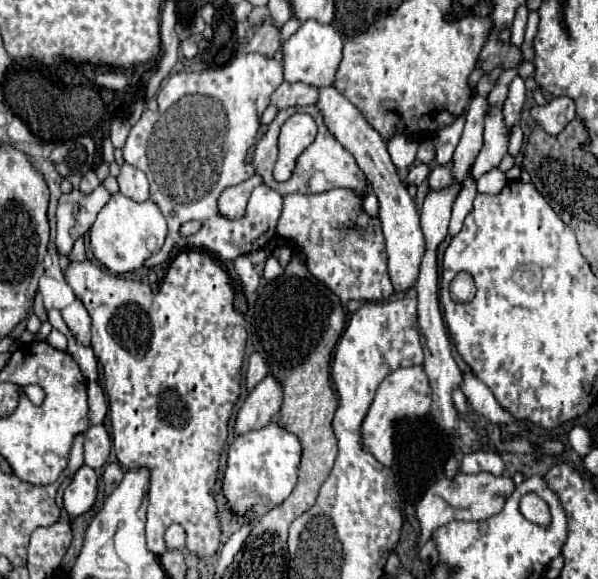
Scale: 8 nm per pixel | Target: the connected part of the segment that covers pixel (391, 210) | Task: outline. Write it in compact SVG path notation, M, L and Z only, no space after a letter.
M322 87L320 99L318 99L318 109L324 115L324 123L326 123L328 131L354 155L358 167L364 171L366 179L374 187L374 193L378 195L378 201L380 201L378 217L382 221L382 231L386 237L388 273L390 273L394 291L402 293L416 283L416 277L420 271L420 261L426 251L426 241L424 241L424 233L420 229L420 215L416 211L416 205L396 173L396 167L386 151L384 139L346 97L342 97L334 87Z

